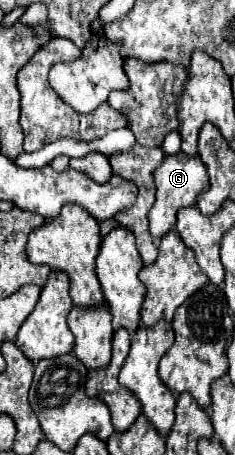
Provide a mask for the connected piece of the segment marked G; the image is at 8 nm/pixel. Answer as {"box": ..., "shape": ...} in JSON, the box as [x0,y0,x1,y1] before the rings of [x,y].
{"box":[149,153,209,243],"shape":[[[179,153],[179,155],[167,155],[163,159],[163,163],[155,169],[153,177],[155,177],[155,185],[157,185],[157,201],[149,215],[149,229],[151,229],[155,243],[159,243],[159,239],[175,227],[177,211],[181,207],[193,207],[197,203],[197,197],[209,189],[209,175],[207,175],[207,167],[199,159],[199,155],[187,157],[187,155]]]}

